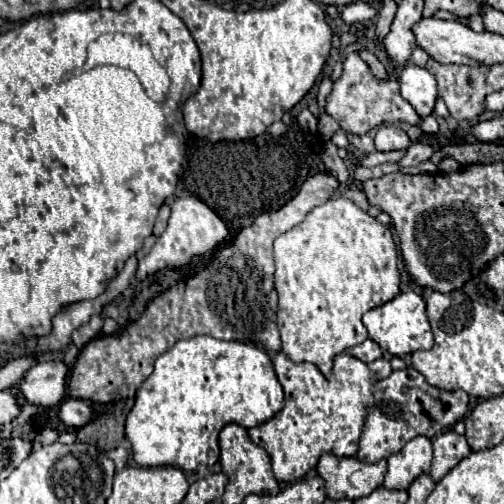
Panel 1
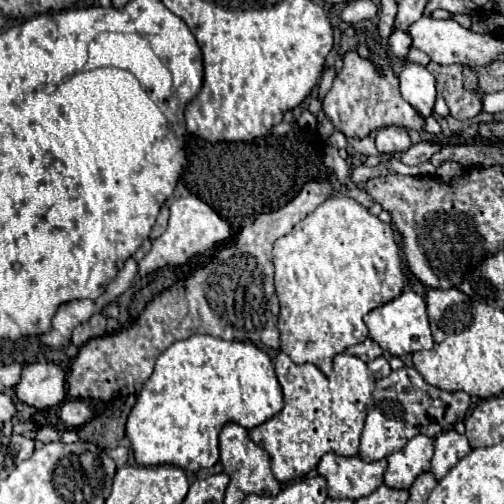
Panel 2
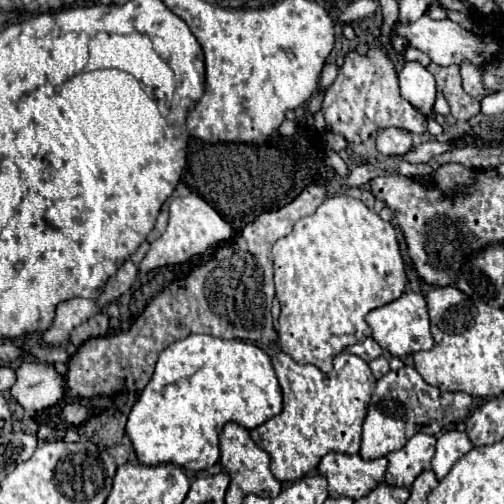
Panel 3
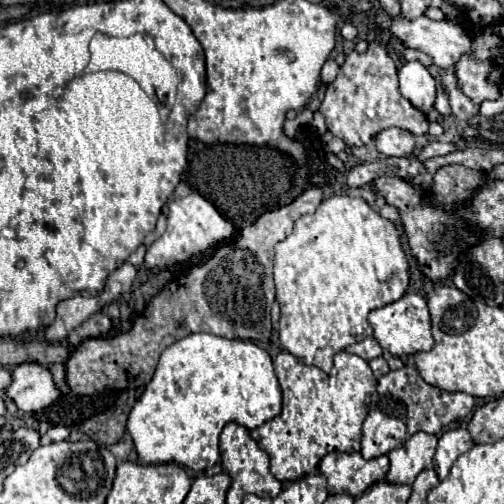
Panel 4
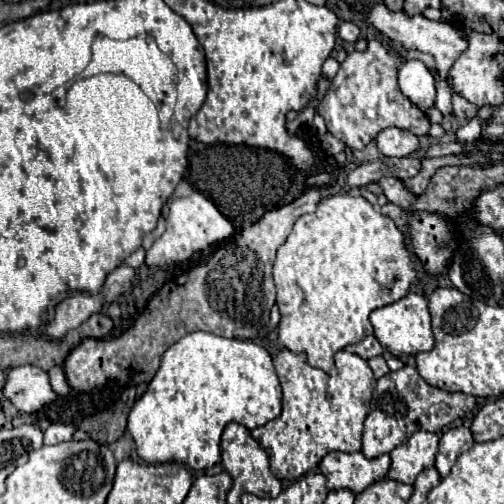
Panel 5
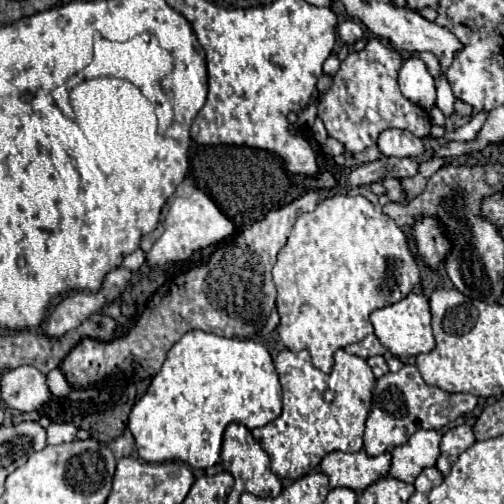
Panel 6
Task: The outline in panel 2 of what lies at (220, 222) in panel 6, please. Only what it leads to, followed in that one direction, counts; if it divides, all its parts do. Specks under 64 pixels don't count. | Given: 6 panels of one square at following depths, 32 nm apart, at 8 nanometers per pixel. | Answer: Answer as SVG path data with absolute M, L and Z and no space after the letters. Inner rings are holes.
M189 193L188 195L177 195L169 206L168 228L166 232L154 240L152 250L138 262L138 274L150 274L158 268L164 266L182 266L186 264L192 256L204 254L212 246L224 242L230 236L230 226L208 206L204 204L198 196Z

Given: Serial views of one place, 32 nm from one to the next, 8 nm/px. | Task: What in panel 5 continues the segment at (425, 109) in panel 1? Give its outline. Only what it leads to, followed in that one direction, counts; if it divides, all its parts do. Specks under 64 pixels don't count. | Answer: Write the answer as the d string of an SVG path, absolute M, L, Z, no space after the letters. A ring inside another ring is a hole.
M408 60L398 70L398 84L400 92L420 110L428 110L434 106L436 98L436 80L430 70L420 60Z

